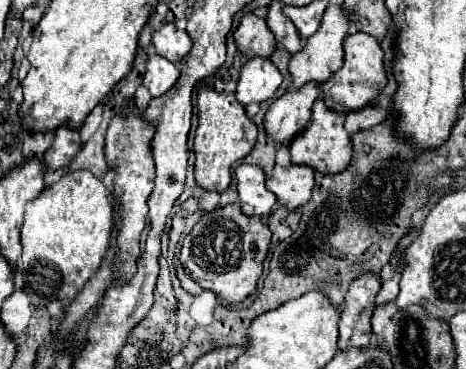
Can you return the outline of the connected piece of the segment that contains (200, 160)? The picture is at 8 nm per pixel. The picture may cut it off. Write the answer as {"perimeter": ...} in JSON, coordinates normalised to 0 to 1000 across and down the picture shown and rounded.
{"perimeter":[[[431,233],[423,249],[427,341],[418,352],[418,493],[440,515],[483,520],[496,499],[496,450],[526,428],[552,379],[552,341],[530,314],[526,287],[509,276],[500,249],[466,249],[448,233]]]}

